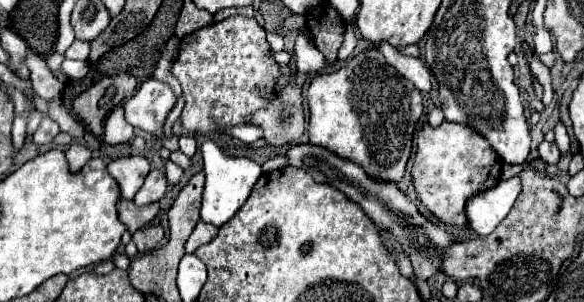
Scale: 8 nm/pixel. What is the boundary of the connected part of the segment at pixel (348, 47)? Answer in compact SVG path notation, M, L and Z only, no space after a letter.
M347 24L344 32L344 41L338 53L338 61L346 61L353 56L353 51L357 45L357 38L354 37L353 26Z

